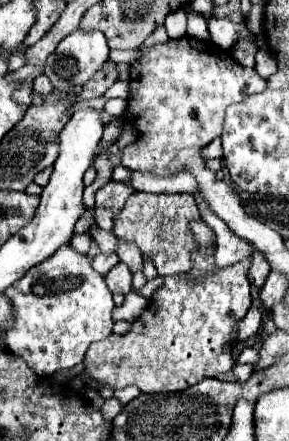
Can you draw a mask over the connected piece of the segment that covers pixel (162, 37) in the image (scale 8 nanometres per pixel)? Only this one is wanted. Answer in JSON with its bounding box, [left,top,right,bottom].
[142,25,169,48]

